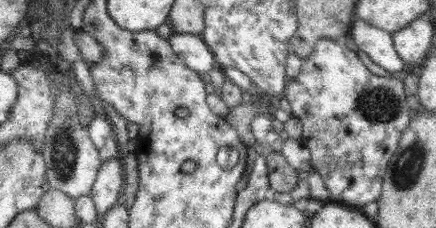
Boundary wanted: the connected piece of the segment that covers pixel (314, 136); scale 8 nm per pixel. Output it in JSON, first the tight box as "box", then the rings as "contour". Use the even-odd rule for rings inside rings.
{"box":[283,38,412,208],"contour":[[[321,38],[311,55],[302,59],[299,74],[288,78],[283,97],[291,105],[291,114],[301,122],[301,143],[310,151],[312,170],[321,174],[329,190],[330,202],[350,208],[376,202],[383,189],[383,177],[390,159],[412,118],[402,76],[375,75],[361,62],[357,52],[345,46],[343,40]]]}

